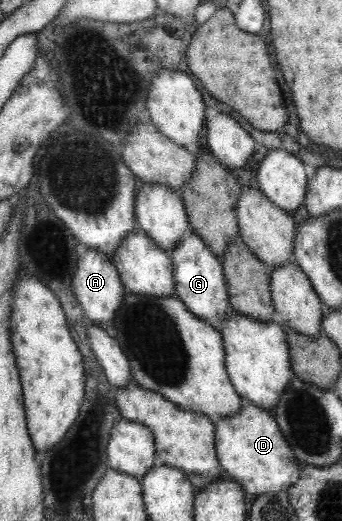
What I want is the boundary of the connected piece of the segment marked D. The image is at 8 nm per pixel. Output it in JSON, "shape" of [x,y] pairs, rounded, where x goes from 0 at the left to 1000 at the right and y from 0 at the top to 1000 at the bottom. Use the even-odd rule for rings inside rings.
{"shape":[[[713,768],[708,783],[681,797],[626,808],[632,875],[652,910],[705,929],[722,954],[839,942],[880,912],[874,889],[851,869],[851,854],[830,841],[804,798]]]}

